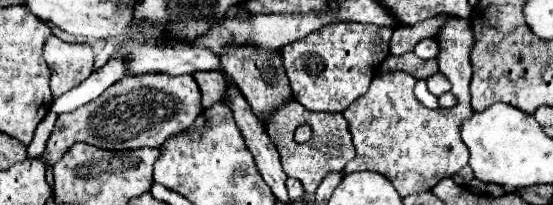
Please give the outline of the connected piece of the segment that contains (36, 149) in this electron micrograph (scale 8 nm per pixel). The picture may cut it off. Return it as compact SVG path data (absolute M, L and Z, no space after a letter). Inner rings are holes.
M50 111L50 113L44 117L44 121L38 125L32 143L28 145L28 159L40 159L40 157L42 157L44 147L46 147L46 141L48 141L48 137L50 137L50 131L52 131L56 119L58 119L58 115L56 115L54 111Z

